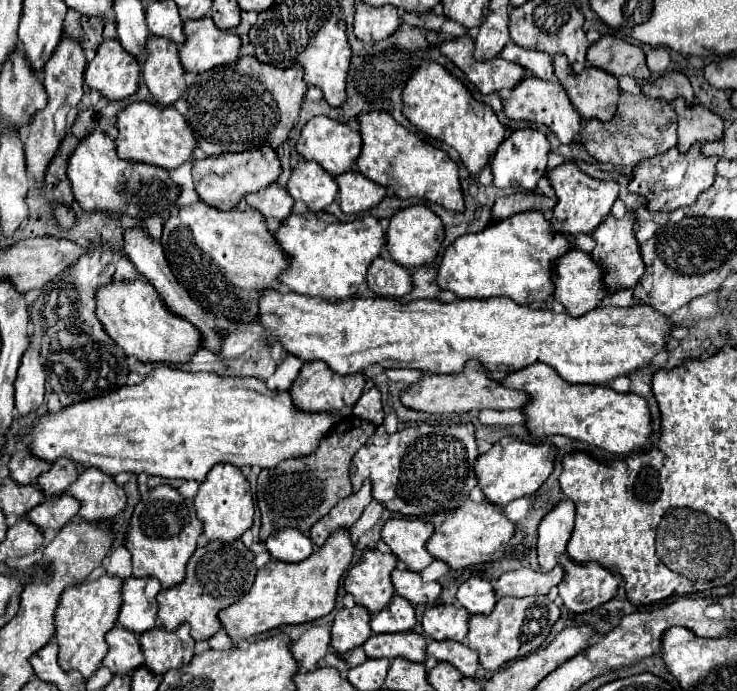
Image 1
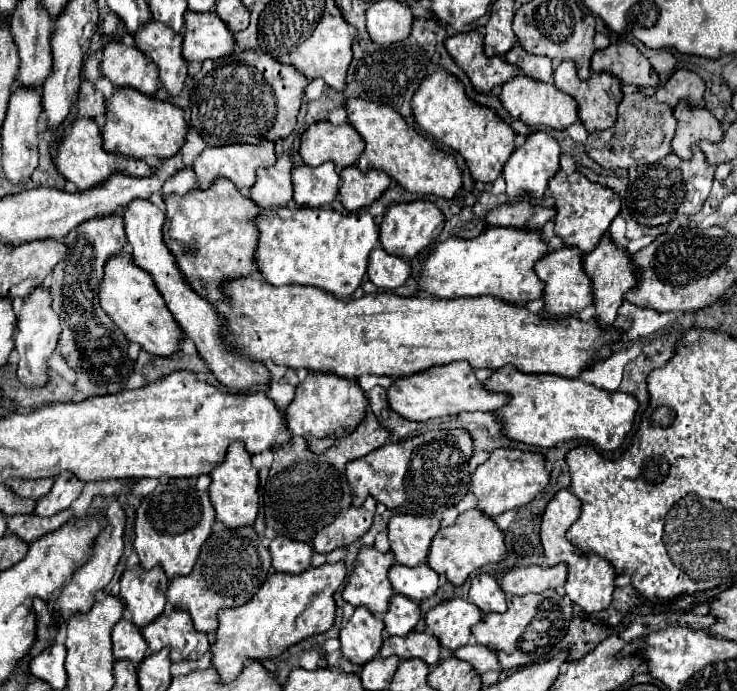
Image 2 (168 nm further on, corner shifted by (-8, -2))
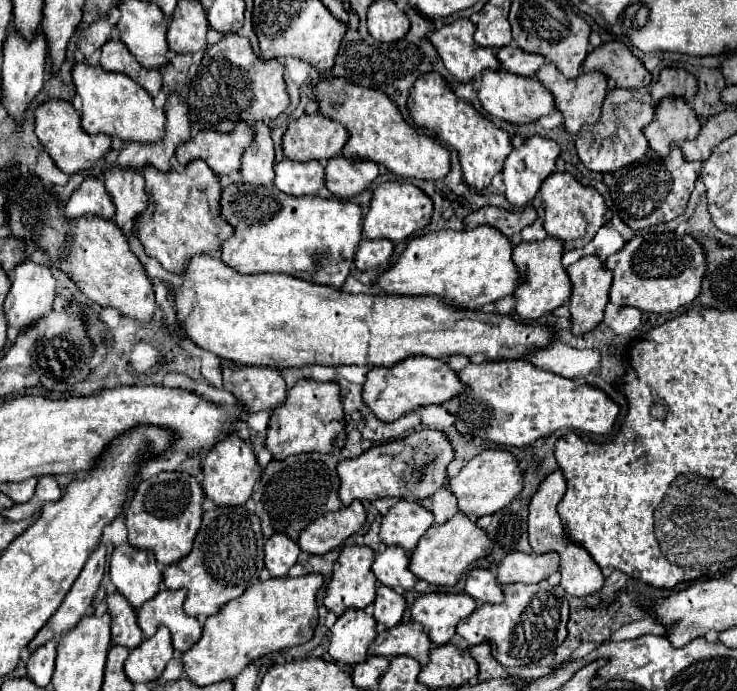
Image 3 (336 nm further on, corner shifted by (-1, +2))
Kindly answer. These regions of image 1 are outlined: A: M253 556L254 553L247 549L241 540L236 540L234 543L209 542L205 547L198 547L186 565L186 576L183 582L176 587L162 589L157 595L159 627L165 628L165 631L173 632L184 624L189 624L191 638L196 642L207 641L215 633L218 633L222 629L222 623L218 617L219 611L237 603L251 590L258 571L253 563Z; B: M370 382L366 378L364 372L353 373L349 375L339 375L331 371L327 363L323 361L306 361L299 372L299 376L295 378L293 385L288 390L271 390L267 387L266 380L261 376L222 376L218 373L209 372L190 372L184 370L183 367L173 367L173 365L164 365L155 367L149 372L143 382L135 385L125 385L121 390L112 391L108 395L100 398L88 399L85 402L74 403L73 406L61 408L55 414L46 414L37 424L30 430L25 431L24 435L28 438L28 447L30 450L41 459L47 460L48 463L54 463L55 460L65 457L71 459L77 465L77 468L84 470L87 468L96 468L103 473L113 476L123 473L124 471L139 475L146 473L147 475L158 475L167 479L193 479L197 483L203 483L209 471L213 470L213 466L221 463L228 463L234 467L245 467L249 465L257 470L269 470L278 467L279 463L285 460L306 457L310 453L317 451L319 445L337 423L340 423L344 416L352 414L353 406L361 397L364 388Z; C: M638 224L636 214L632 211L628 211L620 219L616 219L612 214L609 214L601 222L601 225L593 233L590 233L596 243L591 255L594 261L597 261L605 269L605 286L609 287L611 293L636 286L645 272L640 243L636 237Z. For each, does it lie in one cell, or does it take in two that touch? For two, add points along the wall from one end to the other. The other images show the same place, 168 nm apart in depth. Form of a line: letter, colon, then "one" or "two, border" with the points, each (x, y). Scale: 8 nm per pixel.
A: one
B: two, border (288, 389), (293, 402), (299, 408), (309, 411), (334, 411), (342, 417)
C: one

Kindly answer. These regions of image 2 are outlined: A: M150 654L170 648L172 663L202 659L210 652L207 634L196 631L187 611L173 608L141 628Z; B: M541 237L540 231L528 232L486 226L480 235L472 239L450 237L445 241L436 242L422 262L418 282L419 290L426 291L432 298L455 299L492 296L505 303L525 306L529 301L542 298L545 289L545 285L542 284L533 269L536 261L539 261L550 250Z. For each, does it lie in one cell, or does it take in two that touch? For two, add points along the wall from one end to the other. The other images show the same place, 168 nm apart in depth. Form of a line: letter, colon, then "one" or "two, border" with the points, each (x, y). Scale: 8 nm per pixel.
A: one
B: one

